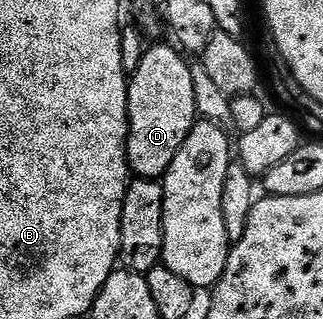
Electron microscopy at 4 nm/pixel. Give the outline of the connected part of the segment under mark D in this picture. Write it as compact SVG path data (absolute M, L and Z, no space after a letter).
M174 44L155 45L144 52L141 67L127 83L127 168L139 179L162 179L181 143L195 125L192 66Z

